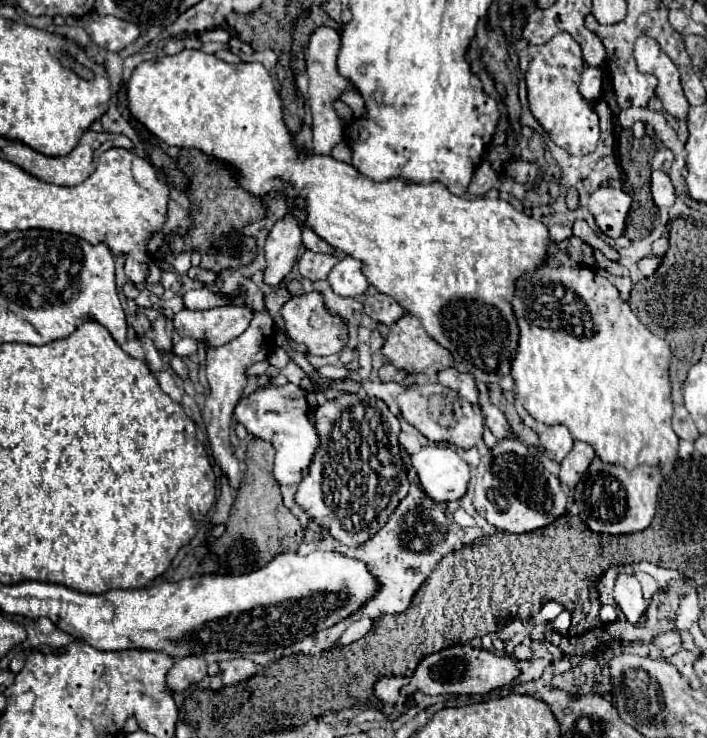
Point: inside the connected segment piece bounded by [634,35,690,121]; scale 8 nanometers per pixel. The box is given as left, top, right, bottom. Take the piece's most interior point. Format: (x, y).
(649, 57)

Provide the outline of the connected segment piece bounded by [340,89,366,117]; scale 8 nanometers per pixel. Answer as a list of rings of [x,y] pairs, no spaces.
[[[352,89],[344,91],[344,93],[342,93],[342,97],[340,97],[340,101],[344,101],[346,105],[350,105],[356,117],[362,117],[362,115],[366,113],[366,107],[364,107],[364,101],[362,101],[362,97],[360,97],[356,91],[352,91]]]

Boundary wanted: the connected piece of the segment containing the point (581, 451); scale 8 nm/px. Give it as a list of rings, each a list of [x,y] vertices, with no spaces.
[[[574,441],[572,451],[566,455],[566,459],[560,465],[560,481],[568,487],[576,487],[592,459],[596,457],[594,449],[584,441]]]

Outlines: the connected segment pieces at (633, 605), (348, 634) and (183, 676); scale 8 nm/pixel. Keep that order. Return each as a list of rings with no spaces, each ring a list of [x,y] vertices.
[[[618,573],[614,581],[614,599],[630,623],[638,623],[646,611],[646,601],[642,599],[640,583],[634,575]]]
[[[363,618],[353,622],[337,641],[337,647],[344,647],[362,638],[370,631],[373,621],[370,618]]]
[[[196,655],[176,659],[174,667],[168,673],[168,687],[176,691],[184,691],[192,683],[200,683],[206,675],[206,661]]]

